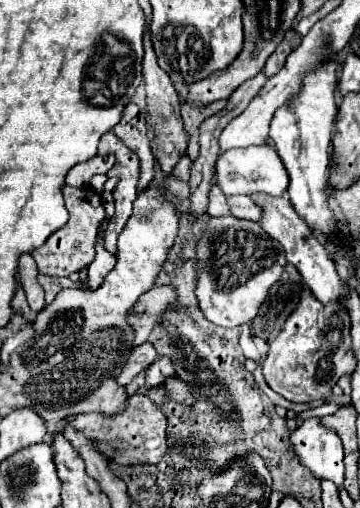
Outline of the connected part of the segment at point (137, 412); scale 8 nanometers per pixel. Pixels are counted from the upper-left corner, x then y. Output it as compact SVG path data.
M143 394L131 396L127 408L119 414L105 416L97 412L77 416L77 428L85 430L85 434L93 434L93 438L97 438L97 448L105 450L105 456L117 464L157 464L167 452L165 416L161 408Z

